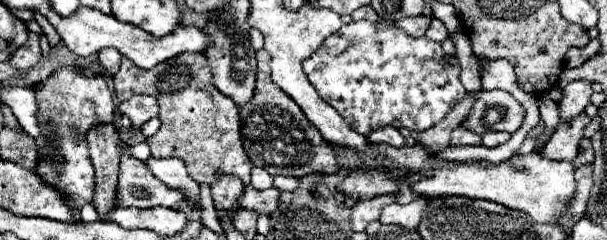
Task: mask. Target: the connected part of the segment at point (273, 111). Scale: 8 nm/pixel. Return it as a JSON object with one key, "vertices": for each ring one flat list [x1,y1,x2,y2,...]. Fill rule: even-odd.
{"vertices":[[262,49,256,53,258,77,256,77,256,95,254,99,240,109,240,133,242,145,250,161,270,175,290,175,302,177,308,173,334,173,340,163,330,147,324,141,320,131,312,127,302,109,272,83,270,77,270,55]]}

